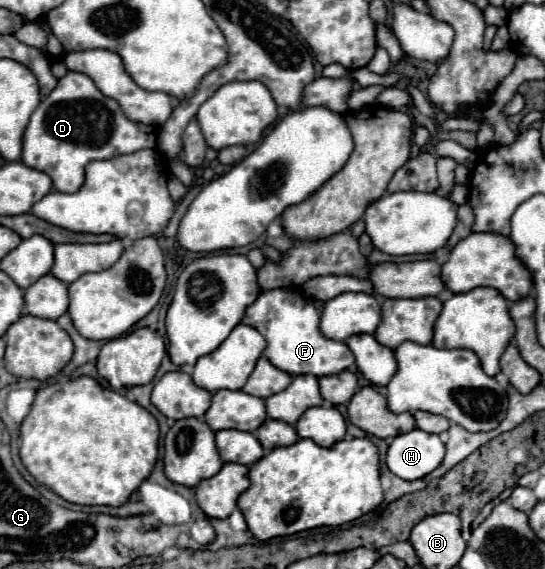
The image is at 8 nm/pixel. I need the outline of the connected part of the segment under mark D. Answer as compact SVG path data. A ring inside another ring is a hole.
M68 72L58 86L42 98L22 138L22 162L52 178L58 192L76 192L84 182L84 166L92 160L108 160L120 154L132 154L142 148L156 146L156 128L130 122L118 102L106 98L94 82L80 72Z

